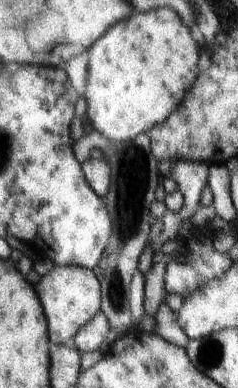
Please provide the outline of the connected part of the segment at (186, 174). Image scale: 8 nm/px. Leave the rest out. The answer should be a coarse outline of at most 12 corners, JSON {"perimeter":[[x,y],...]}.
{"perimeter":[[191,160],[175,163],[171,177],[183,196],[180,219],[200,206],[209,167]]}

